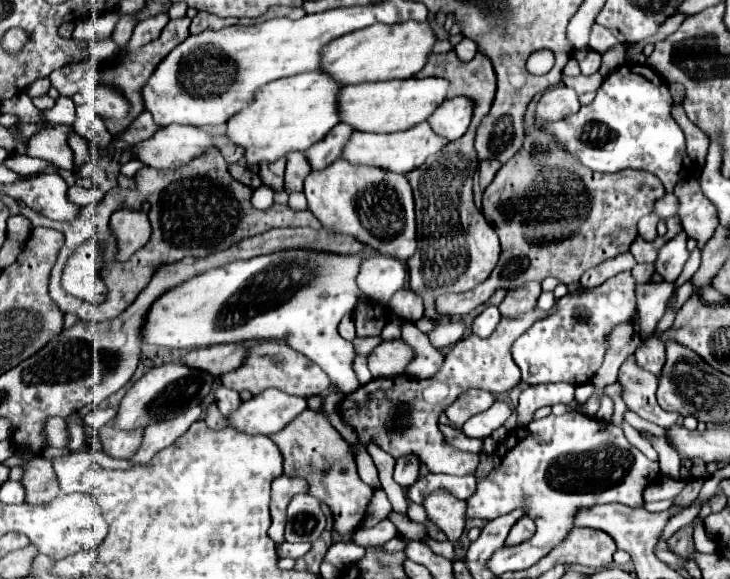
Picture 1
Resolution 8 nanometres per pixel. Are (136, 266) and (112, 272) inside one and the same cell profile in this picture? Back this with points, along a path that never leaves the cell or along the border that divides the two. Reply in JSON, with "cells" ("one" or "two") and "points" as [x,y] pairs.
{"cells":"one","points":[[128,276]]}

